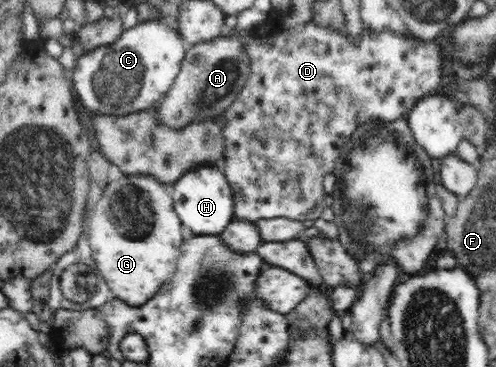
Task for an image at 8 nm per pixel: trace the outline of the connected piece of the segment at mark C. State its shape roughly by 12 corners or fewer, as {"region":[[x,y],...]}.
{"region":[[159,19],[82,52],[67,73],[83,109],[152,110],[187,60]]}

